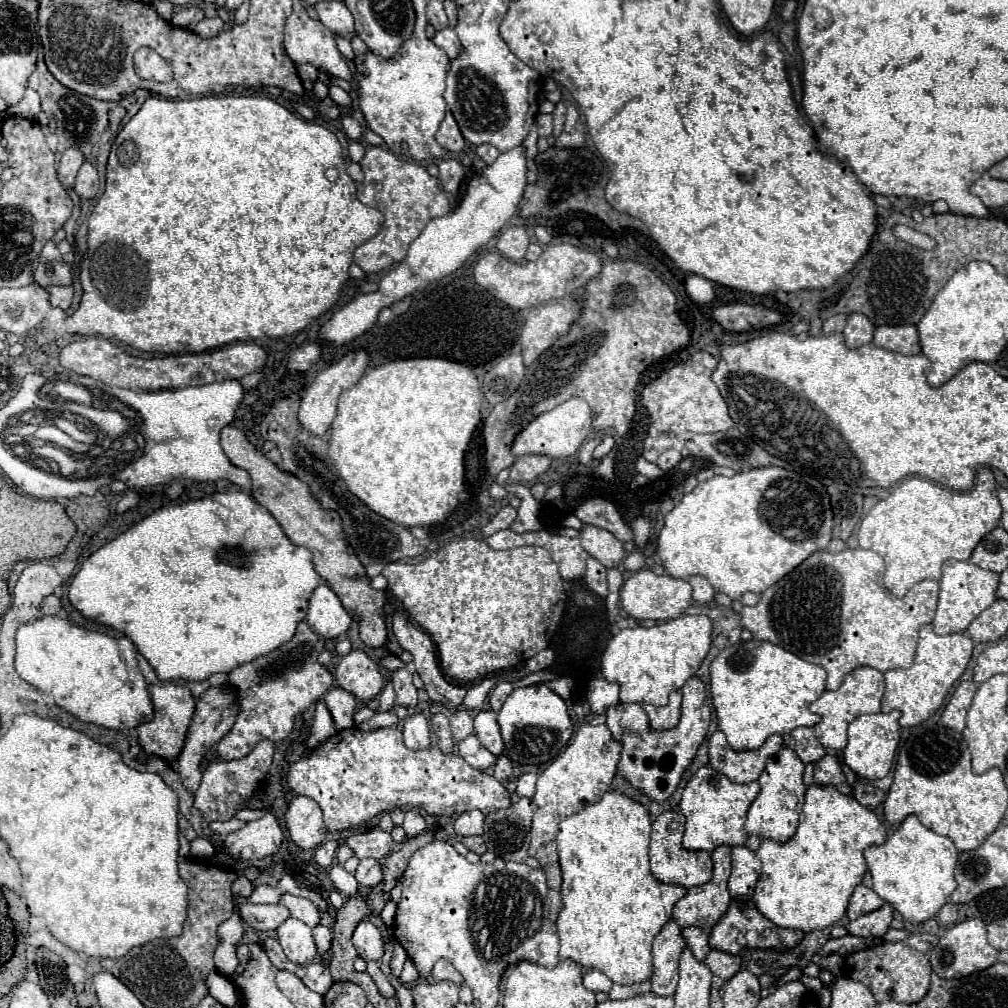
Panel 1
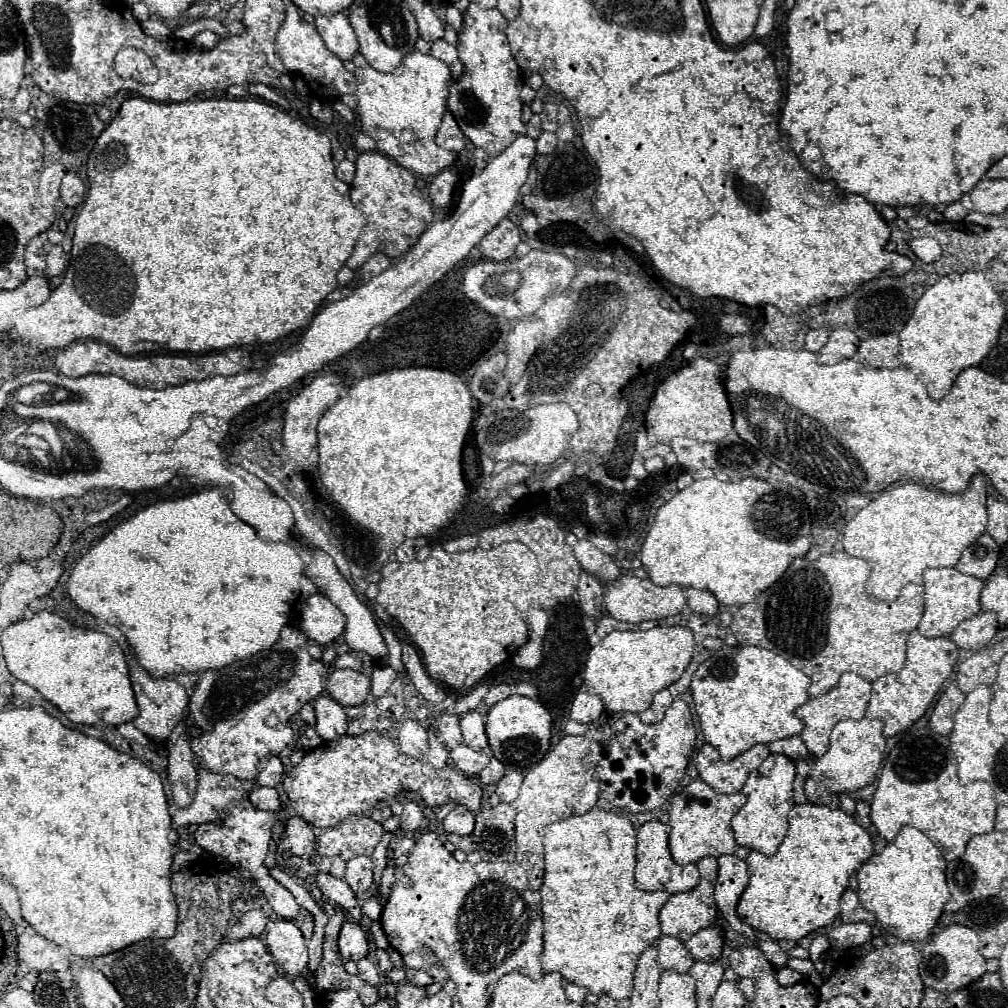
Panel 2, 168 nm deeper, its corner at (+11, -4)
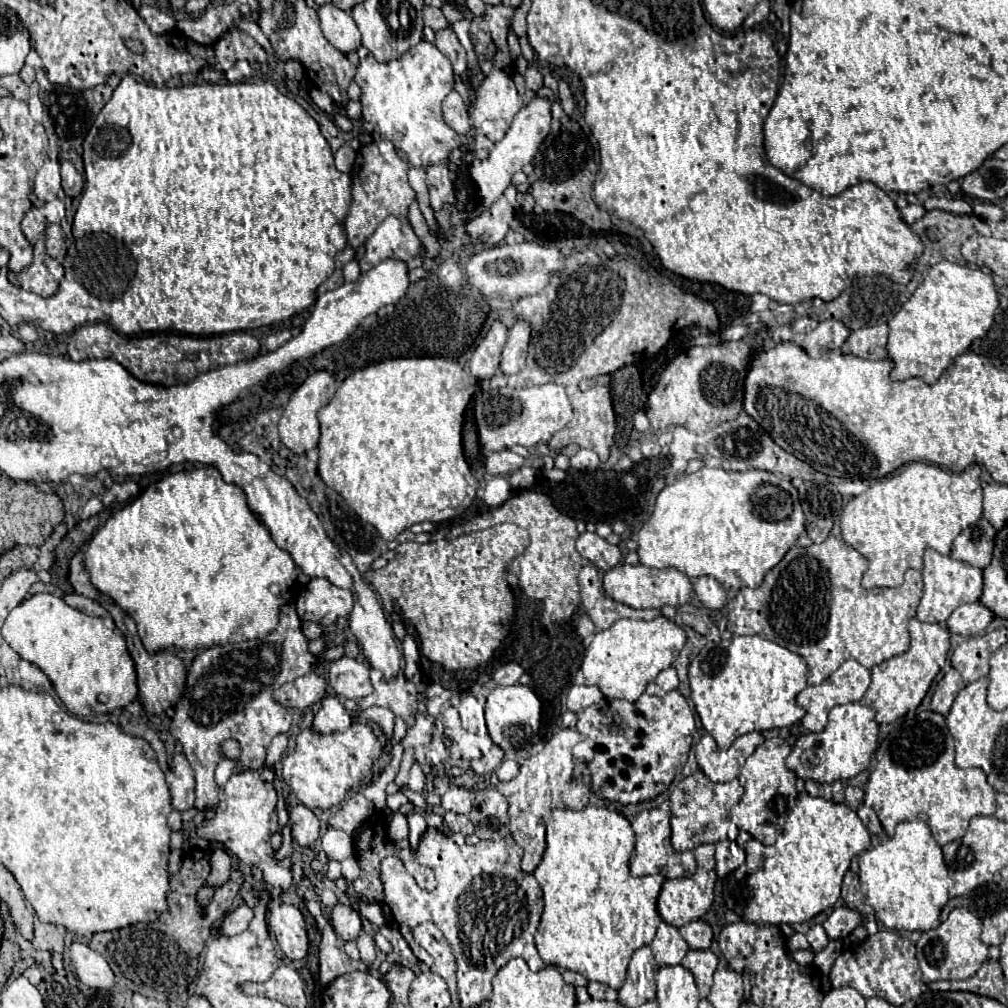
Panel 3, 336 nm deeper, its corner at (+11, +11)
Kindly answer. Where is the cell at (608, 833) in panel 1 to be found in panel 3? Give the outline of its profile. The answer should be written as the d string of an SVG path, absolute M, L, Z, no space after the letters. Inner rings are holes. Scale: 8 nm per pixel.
M587 805L583 811L555 809L547 823L547 849L535 869L535 879L543 889L545 909L535 933L535 945L545 965L557 965L581 973L587 981L605 983L619 989L625 981L627 965L635 949L649 945L655 937L661 917L657 913L659 889L665 881L659 877L631 877L629 857L635 849L631 823L605 807Z

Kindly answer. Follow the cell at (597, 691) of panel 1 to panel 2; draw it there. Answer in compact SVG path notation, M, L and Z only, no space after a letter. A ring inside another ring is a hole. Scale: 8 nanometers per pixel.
M581 690L581 692L577 692L577 696L573 700L571 718L577 722L583 722L583 724L591 724L603 712L603 708L605 708L605 704L599 694Z

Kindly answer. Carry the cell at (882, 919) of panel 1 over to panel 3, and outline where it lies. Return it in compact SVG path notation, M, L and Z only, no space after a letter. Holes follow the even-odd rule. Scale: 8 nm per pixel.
M849 907L835 909L823 923L829 939L845 939L857 925L861 925L861 915Z

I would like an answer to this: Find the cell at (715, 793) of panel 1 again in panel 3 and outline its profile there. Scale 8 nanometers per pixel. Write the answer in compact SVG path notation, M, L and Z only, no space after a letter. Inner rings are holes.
M697 771L679 781L671 793L671 843L675 851L693 851L703 843L717 843L736 840L739 829L731 821L729 811L743 795L743 787L737 779L729 783L713 783L705 773Z

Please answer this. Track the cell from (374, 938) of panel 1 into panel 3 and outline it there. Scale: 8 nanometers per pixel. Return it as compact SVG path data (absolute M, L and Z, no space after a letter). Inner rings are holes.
M337 903L331 909L331 925L343 941L353 941L361 931L361 917L353 907Z

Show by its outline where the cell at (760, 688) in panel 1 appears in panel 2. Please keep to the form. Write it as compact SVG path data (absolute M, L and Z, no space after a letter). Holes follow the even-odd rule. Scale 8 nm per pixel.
M723 646L711 658L707 658L693 674L691 690L697 704L697 714L701 718L701 728L707 738L719 752L723 760L731 760L733 756L749 750L757 742L771 742L777 738L785 738L791 734L799 734L803 730L803 720L797 718L795 708L811 700L809 696L811 678L787 662L783 656L759 648L759 646Z

